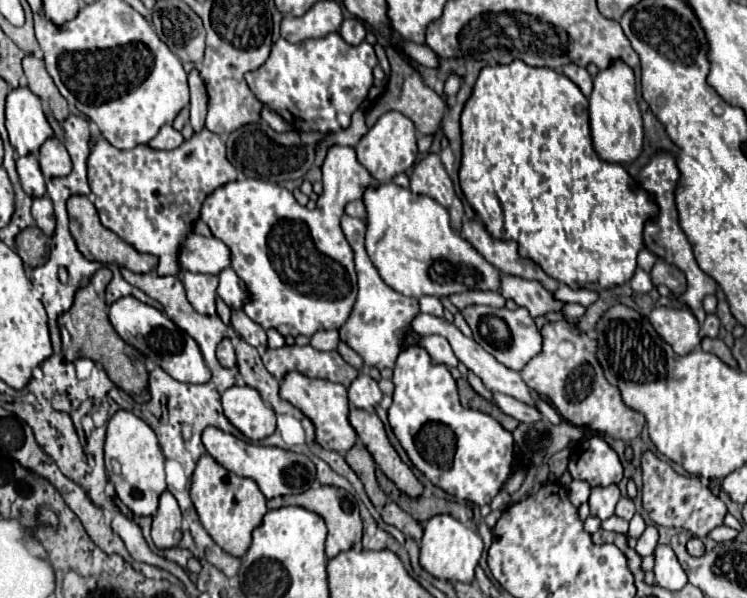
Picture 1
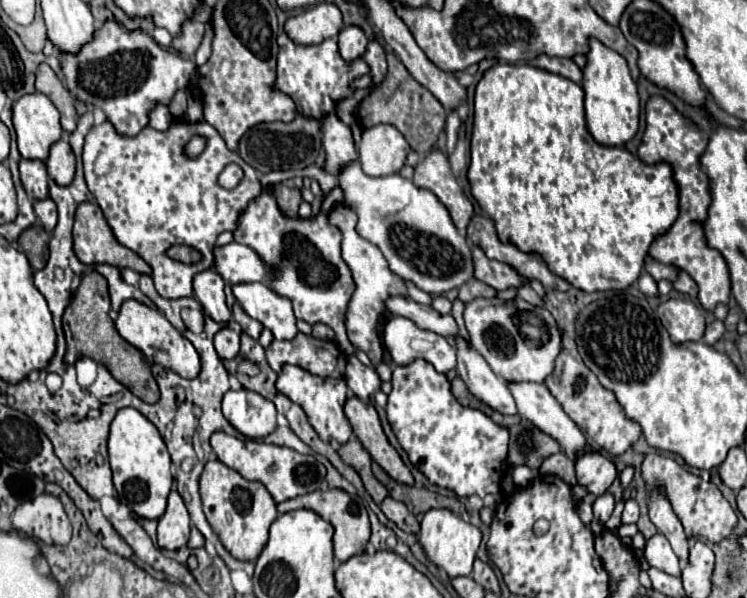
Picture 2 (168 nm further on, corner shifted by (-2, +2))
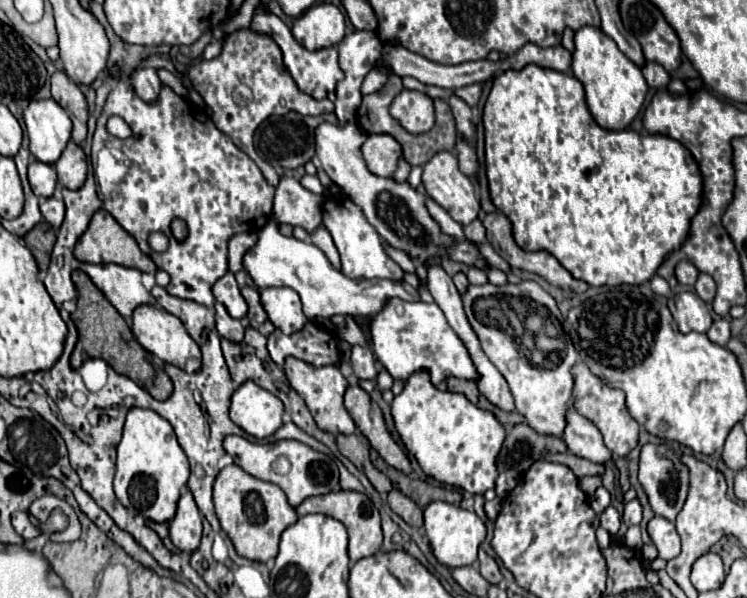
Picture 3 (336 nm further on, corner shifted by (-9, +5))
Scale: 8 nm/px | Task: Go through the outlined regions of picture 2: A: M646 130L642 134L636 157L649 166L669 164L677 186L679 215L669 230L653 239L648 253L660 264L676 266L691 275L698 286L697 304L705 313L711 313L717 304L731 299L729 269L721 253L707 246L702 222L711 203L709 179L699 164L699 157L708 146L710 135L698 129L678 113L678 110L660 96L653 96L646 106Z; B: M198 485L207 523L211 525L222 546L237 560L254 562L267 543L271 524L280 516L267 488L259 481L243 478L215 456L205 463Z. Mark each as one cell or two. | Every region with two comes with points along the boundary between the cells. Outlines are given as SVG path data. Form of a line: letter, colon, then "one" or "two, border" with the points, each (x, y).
A: one
B: one

